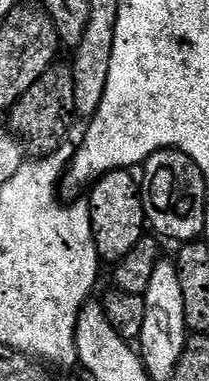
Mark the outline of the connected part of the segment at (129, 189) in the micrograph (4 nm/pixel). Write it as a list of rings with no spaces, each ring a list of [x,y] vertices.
[[[128,168],[111,170],[91,187],[92,231],[96,237],[96,247],[105,259],[123,258],[146,237],[146,198],[142,193],[141,179],[136,179],[132,174],[135,173]]]

